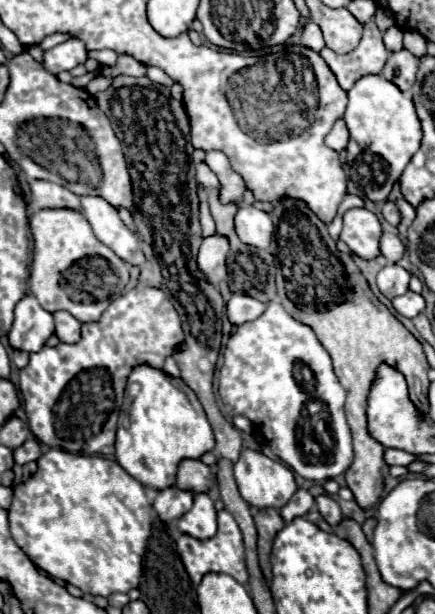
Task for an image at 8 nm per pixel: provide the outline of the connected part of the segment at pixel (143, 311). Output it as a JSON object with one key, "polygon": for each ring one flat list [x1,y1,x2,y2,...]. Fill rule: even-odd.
{"polygon":[[136,287,116,297,98,321,82,325,82,339,78,343,58,343,56,347,44,345,40,351,30,353,28,365,20,369,20,391,32,433,38,441,68,449,70,453,112,455,116,423,122,409,122,395,132,367,142,363,148,363,156,369,164,367,164,359,180,347,180,341,184,341,180,317,162,289]]}

